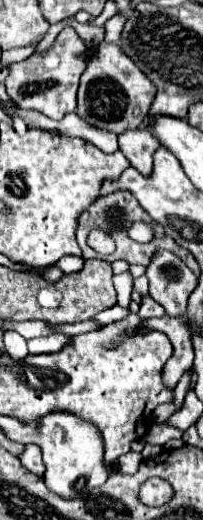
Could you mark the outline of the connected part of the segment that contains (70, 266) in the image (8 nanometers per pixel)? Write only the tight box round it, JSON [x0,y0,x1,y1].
[55,255,85,273]

